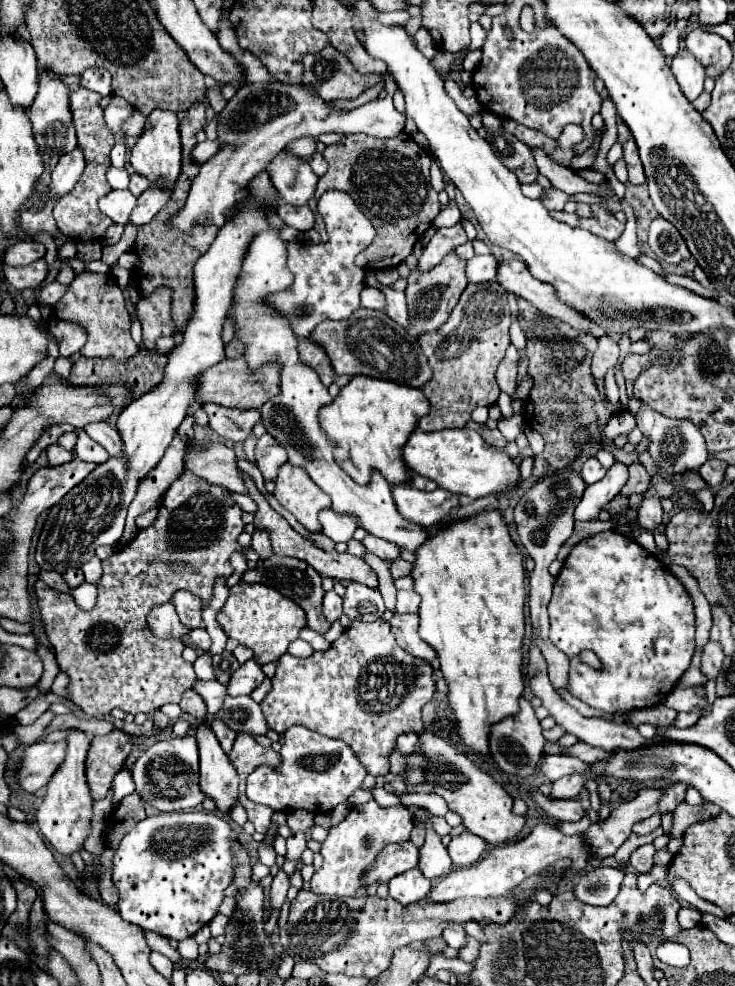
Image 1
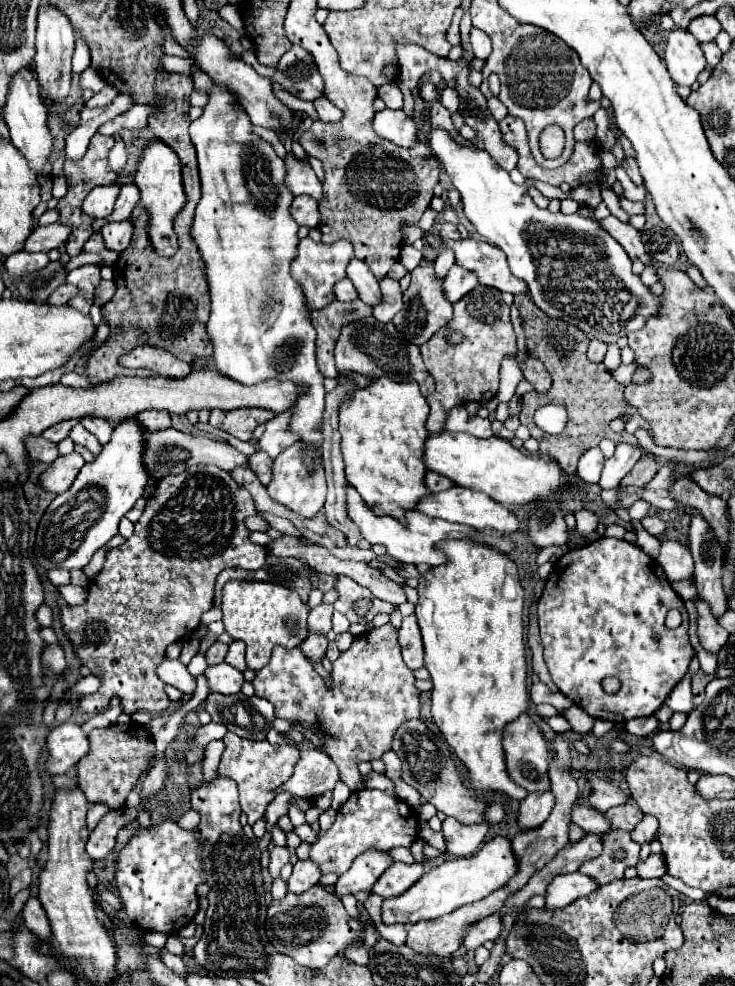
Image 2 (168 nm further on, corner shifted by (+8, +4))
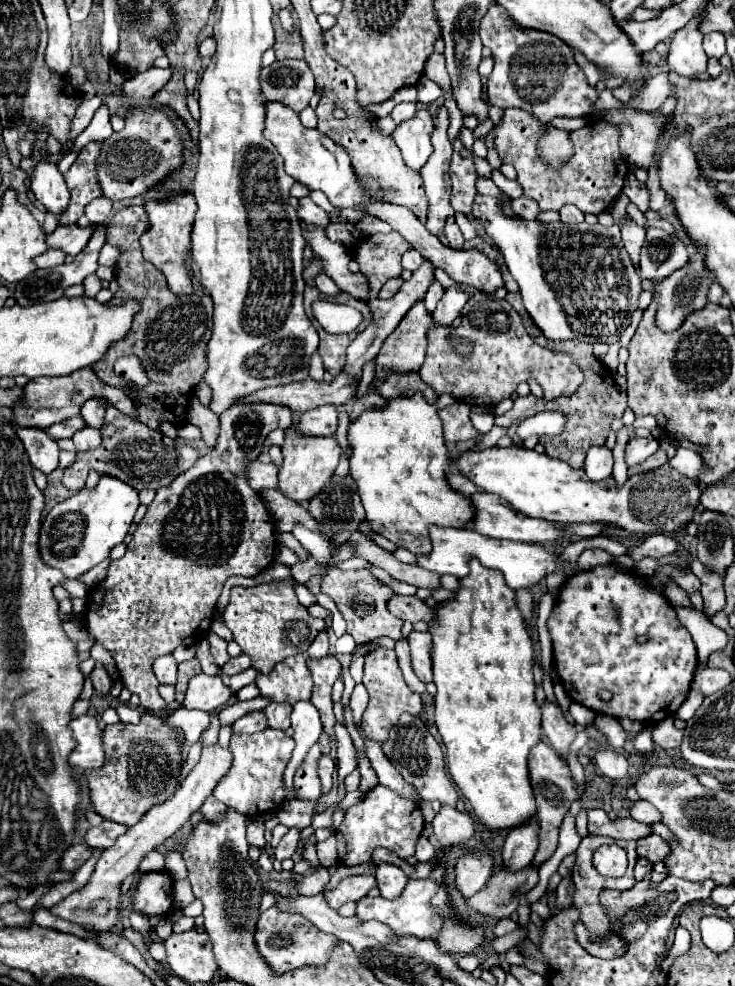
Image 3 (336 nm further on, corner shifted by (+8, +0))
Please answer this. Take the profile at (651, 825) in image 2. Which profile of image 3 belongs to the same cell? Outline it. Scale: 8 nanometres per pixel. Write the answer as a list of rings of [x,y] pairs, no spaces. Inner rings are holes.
[[[650,835],[648,839],[640,839],[636,845],[638,845],[636,847],[638,857],[648,859],[650,863],[664,861],[670,855],[670,845],[662,837],[658,837],[658,835]]]

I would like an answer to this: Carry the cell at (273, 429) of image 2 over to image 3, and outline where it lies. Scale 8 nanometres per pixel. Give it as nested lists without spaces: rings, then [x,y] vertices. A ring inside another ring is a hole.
[[[322,405],[312,411],[300,415],[300,419],[292,425],[300,435],[314,435],[314,437],[330,437],[338,427],[338,411],[334,405]]]

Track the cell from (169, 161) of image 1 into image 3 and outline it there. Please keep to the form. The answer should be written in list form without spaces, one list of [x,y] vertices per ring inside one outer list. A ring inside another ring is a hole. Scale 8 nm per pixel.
[[[184,193],[184,195],[176,195],[170,197],[168,201],[162,203],[146,203],[146,213],[150,217],[150,229],[142,235],[140,243],[144,249],[144,259],[150,261],[152,265],[156,265],[166,281],[168,287],[174,295],[192,295],[192,273],[186,267],[186,261],[190,257],[190,249],[192,249],[192,241],[190,241],[190,233],[192,233],[192,225],[194,225],[194,213],[196,213],[196,201],[192,193]]]

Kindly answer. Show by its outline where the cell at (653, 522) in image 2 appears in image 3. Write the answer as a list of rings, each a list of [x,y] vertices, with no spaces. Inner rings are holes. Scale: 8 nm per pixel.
[[[650,535],[644,539],[642,545],[638,547],[632,547],[630,549],[630,557],[634,561],[642,559],[642,557],[654,557],[654,559],[660,559],[660,557],[666,557],[666,555],[672,555],[678,551],[678,543],[676,539],[672,539],[670,535]]]

